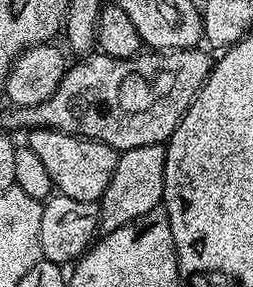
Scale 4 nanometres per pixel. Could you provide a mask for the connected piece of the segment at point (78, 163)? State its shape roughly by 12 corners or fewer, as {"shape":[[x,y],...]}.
{"shape":[[33,129],[38,155],[63,196],[99,202],[120,153],[101,141]]}

